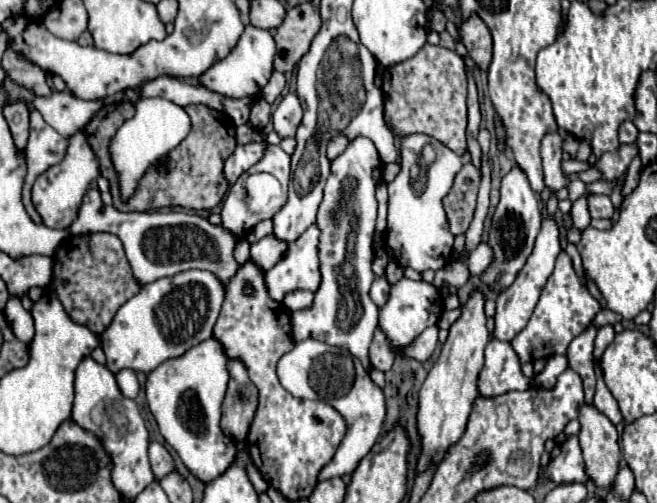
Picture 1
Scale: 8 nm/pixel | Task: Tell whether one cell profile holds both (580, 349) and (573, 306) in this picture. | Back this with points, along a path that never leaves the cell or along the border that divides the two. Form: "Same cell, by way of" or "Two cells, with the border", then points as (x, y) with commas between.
Two cells, with the border (566, 354), (566, 351), (568, 350), (570, 343), (578, 335), (580, 335), (580, 333), (583, 333), (588, 328), (588, 325), (593, 324)

